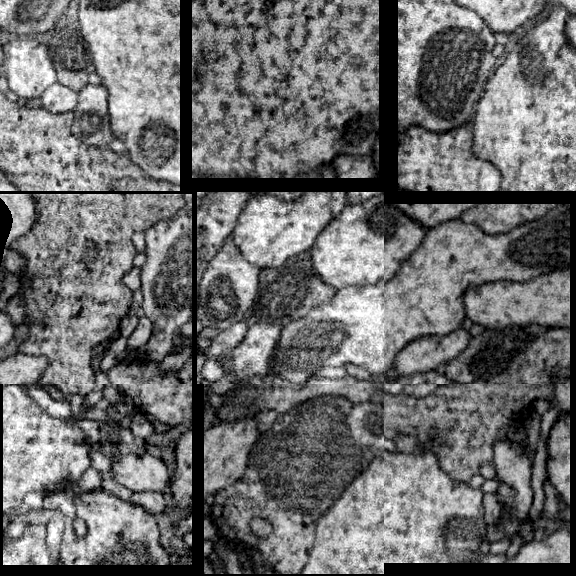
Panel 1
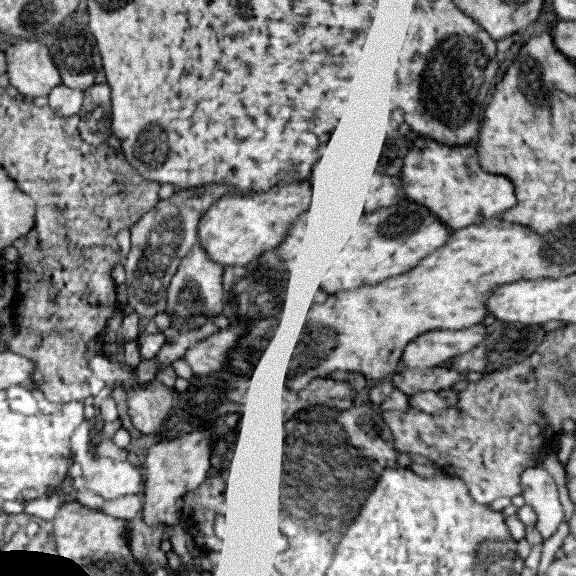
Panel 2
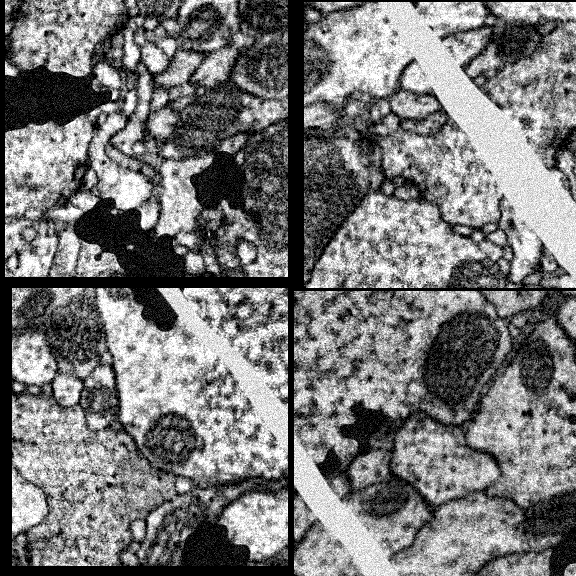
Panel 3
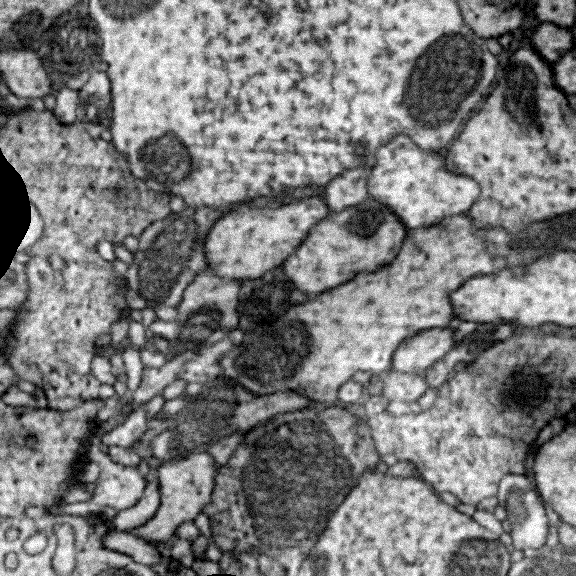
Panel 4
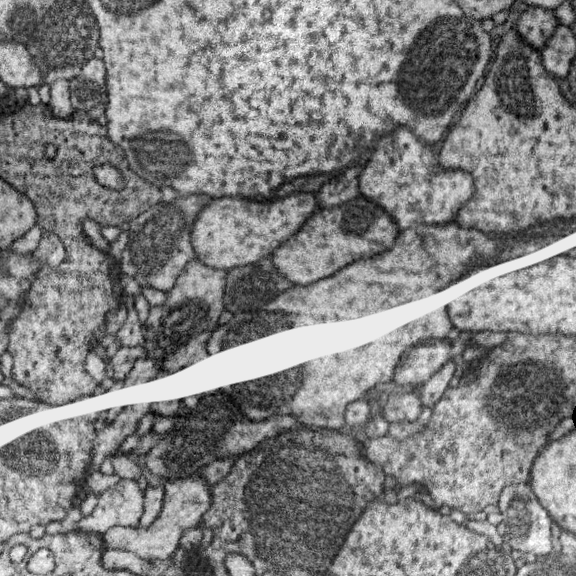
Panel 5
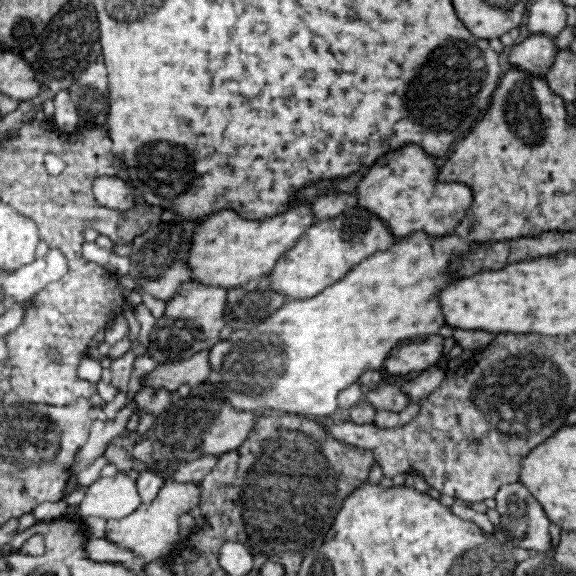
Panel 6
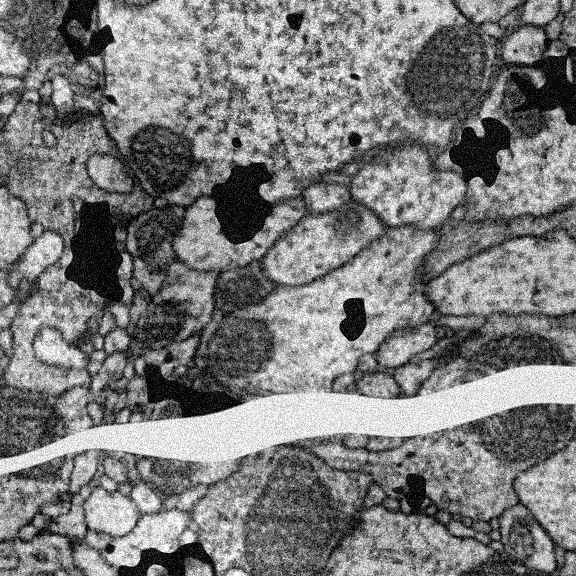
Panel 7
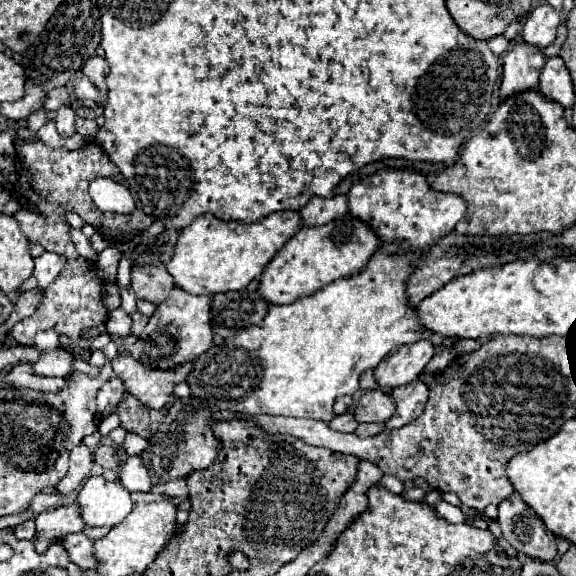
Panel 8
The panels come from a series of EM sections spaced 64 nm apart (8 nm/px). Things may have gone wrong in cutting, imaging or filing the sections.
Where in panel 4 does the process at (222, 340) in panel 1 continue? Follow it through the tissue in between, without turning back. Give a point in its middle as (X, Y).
(155, 381)

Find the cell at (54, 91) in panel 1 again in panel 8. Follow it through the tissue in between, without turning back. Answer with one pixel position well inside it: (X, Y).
(65, 120)

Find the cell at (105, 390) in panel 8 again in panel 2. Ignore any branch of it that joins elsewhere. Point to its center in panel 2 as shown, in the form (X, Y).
(150, 345)

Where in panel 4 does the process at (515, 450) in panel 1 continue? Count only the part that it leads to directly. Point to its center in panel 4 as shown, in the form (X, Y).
(528, 516)

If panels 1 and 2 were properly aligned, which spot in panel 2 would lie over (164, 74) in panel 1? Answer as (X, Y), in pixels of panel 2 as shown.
(160, 71)

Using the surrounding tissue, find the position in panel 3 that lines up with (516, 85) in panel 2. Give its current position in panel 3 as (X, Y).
(520, 362)

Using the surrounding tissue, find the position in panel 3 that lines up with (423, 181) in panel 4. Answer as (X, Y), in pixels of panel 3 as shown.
(441, 462)

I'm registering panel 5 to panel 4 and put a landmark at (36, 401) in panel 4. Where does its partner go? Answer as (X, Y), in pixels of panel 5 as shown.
(35, 398)

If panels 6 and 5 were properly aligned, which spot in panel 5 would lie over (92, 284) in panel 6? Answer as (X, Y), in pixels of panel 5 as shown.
(88, 273)

